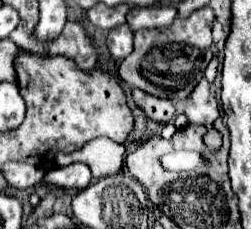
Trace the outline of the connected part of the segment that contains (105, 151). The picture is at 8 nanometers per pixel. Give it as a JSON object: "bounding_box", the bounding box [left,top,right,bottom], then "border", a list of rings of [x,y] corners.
{"bounding_box":[53,137,125,179],"border":[[[101,137],[101,139],[89,141],[75,153],[57,153],[53,163],[55,167],[65,167],[81,161],[89,165],[95,179],[101,179],[117,173],[123,167],[123,159],[125,159],[125,147],[107,137]]]}

